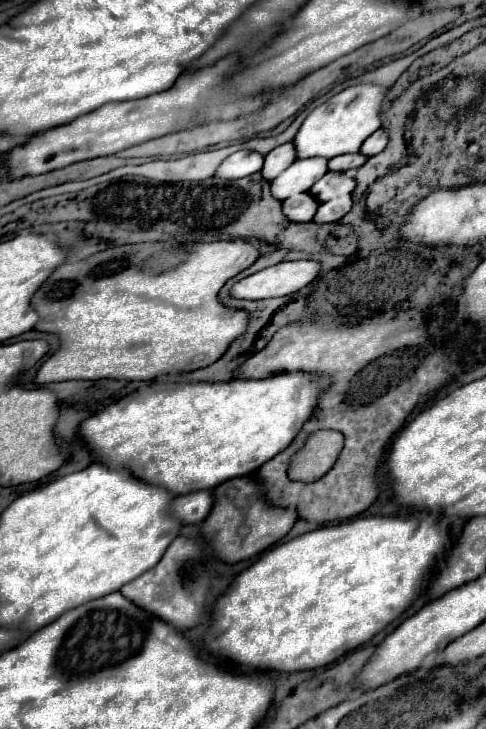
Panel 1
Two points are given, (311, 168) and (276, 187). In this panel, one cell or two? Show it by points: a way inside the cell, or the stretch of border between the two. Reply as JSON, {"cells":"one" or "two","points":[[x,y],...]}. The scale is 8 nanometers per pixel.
{"cells":"one","points":[[295,185]]}

